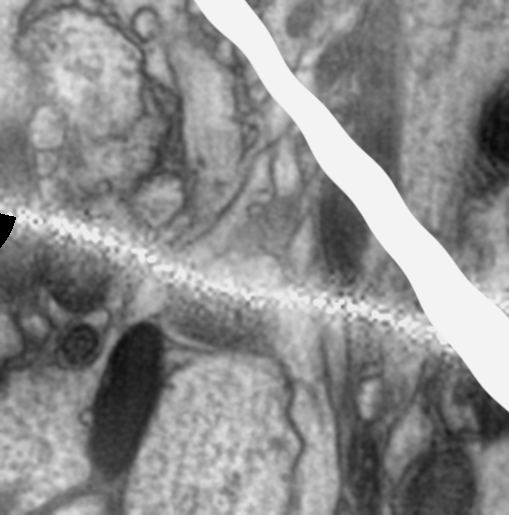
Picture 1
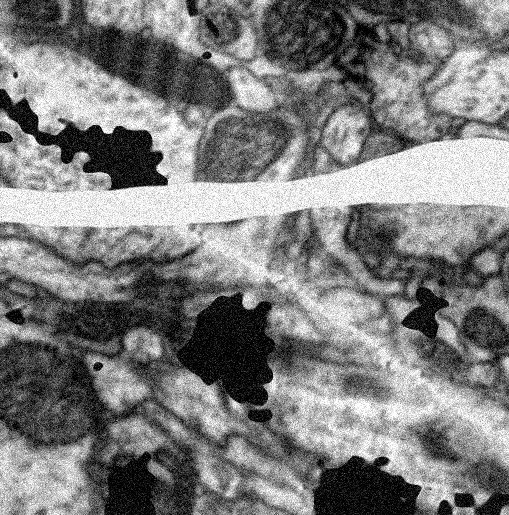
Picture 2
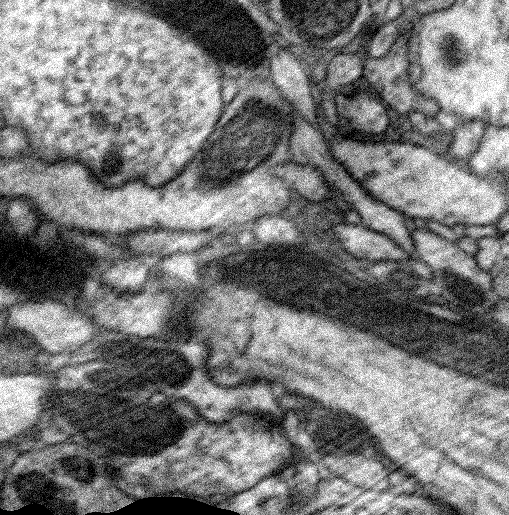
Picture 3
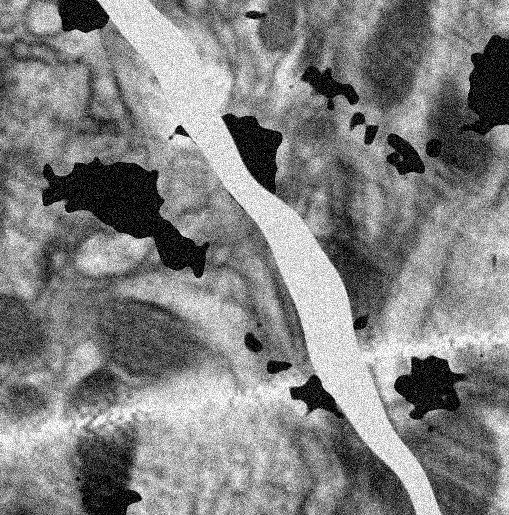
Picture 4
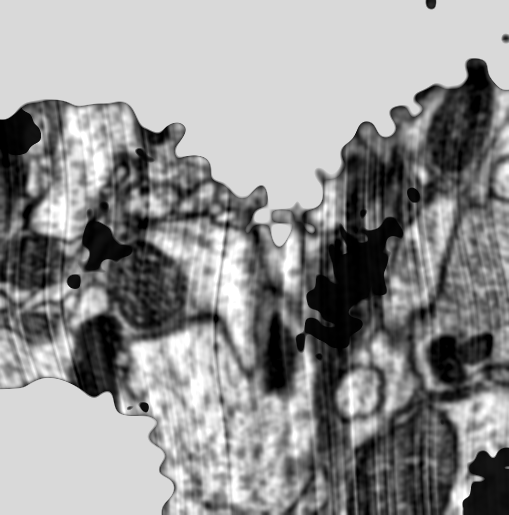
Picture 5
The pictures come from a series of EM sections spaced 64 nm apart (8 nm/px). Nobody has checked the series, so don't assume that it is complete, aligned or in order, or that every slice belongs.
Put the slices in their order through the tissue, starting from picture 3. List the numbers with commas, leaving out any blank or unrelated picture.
3, 1, 2, 4, 5

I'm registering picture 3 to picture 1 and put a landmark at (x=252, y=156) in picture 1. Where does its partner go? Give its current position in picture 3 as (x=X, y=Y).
(x=403, y=221)

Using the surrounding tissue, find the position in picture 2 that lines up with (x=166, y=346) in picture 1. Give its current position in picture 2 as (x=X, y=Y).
(x=206, y=113)

